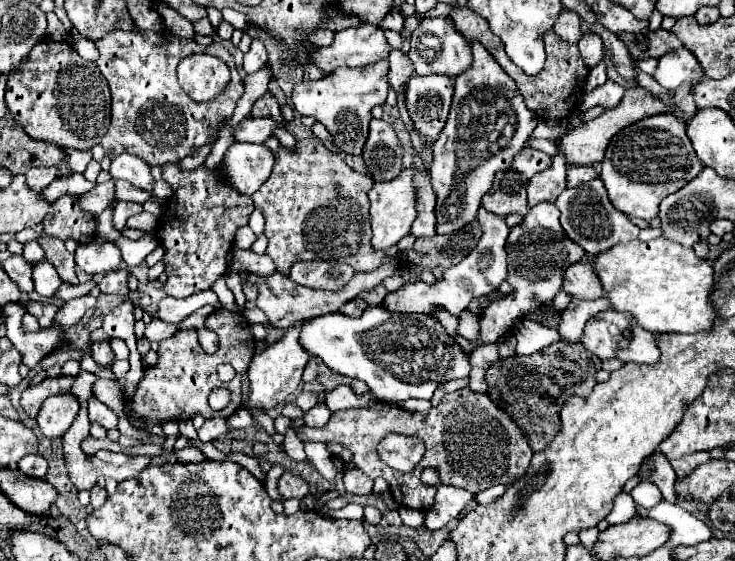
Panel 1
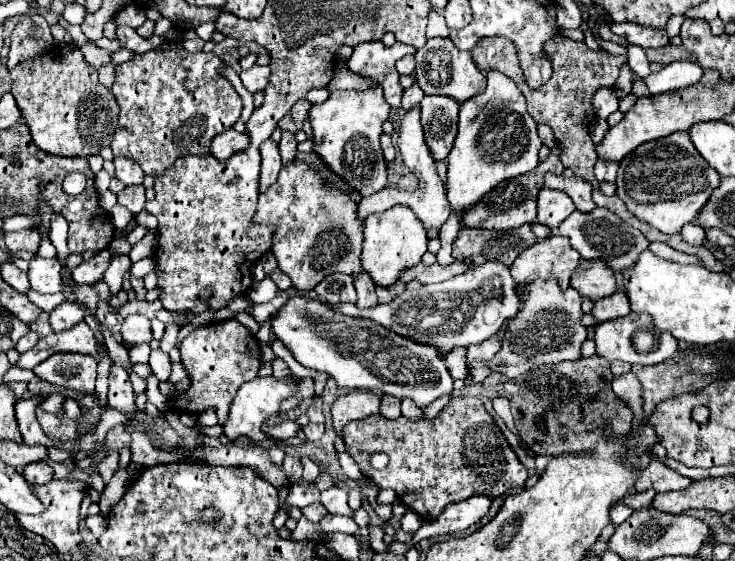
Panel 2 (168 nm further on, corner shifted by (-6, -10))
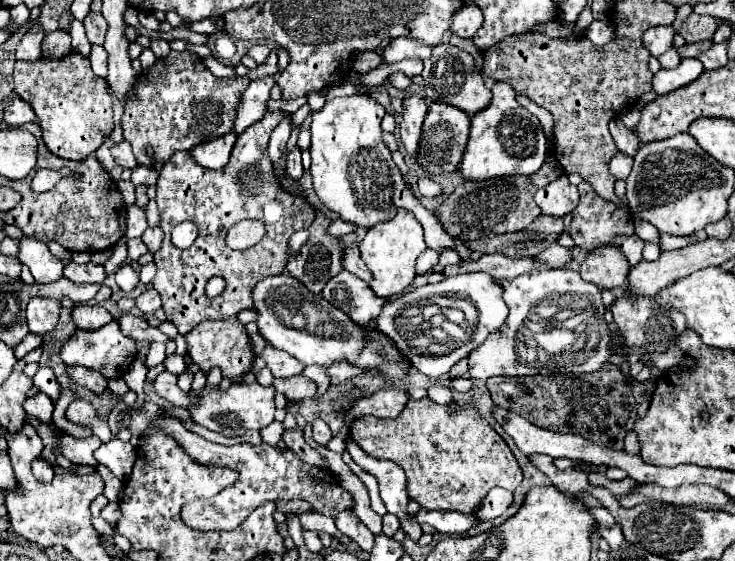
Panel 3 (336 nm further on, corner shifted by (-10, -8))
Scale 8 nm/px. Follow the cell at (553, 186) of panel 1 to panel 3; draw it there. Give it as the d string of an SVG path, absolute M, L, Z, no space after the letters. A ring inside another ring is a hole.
M566 176L550 182L548 186L540 188L538 194L534 196L536 204L540 206L542 214L548 214L548 216L566 216L570 212L574 212L576 204L578 204L578 190L576 186L568 184Z

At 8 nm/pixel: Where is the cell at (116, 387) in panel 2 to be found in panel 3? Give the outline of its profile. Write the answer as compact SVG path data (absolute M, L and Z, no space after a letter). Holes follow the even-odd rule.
M160 414L150 420L148 430L164 430L168 436L172 436L178 442L178 446L188 456L192 456L200 464L226 466L240 474L234 488L222 490L220 494L216 494L210 500L196 500L196 502L188 502L182 506L182 520L186 526L190 526L194 530L234 530L256 506L260 506L262 502L268 502L268 500L272 500L272 502L298 500L298 498L308 500L312 504L314 512L320 512L320 514L332 516L332 518L336 518L336 514L342 510L350 510L354 504L350 492L346 492L328 470L304 464L292 450L284 450L278 446L264 444L264 442L258 446L212 444L206 438L202 438L190 430L184 430L184 426L176 424L174 418L160 416Z

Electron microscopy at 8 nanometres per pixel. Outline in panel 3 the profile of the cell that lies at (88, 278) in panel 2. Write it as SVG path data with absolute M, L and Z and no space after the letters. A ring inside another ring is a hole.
M70 262L68 266L64 266L64 276L72 282L98 282L98 284L102 284L106 278L104 268L94 262L88 262L88 264Z

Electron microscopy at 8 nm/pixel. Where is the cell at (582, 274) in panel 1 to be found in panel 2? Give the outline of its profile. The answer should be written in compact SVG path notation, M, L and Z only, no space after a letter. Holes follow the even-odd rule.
M582 260L580 266L572 272L572 288L576 288L582 296L590 300L600 300L616 292L616 274L612 268L602 264L600 260Z

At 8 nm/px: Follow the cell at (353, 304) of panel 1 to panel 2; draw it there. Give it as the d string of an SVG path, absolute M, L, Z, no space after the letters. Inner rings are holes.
M360 274L360 276L354 276L354 286L356 286L356 292L358 292L358 308L372 308L378 304L376 300L376 290L374 290L374 284L372 284L372 278L368 274Z

